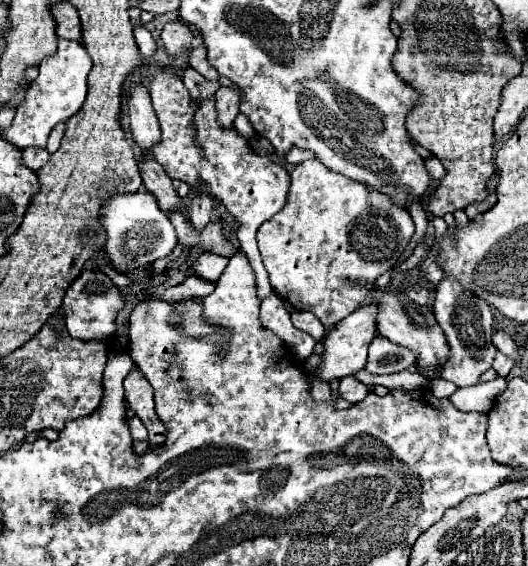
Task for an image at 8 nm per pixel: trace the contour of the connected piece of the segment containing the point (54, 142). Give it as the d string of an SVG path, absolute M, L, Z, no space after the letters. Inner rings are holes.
M58 123L58 127L54 127L54 131L50 133L48 145L46 145L48 153L54 153L54 151L60 147L60 139L62 139L62 135L64 135L64 129L66 129L66 125L64 125L64 123Z

